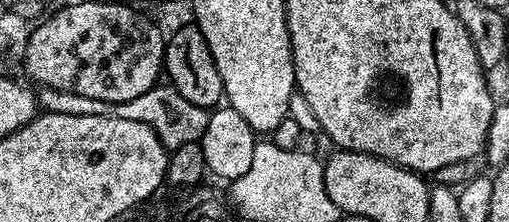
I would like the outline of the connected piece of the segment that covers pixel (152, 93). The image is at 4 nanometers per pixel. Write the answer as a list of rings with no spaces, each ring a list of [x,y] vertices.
[[[168,84],[152,86],[143,96],[135,96],[135,100],[126,102],[108,102],[95,100],[87,96],[79,96],[75,92],[42,89],[39,102],[46,111],[54,114],[70,114],[71,116],[107,116],[115,120],[139,120],[147,124],[159,136],[166,150],[172,152],[183,144],[200,142],[203,132],[209,123],[210,111],[204,106],[191,104],[191,100],[183,100],[179,92]]]

